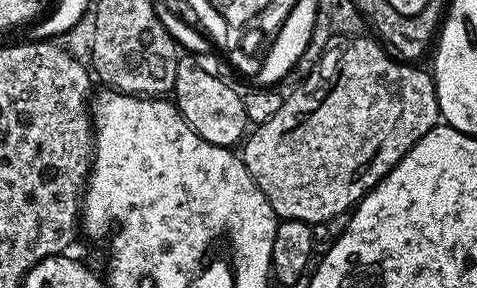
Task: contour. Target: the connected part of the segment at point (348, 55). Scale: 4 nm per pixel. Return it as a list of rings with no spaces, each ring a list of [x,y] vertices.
[[[368,34],[340,38],[335,42],[337,44],[330,45],[328,52],[321,54],[320,61],[316,64],[316,69],[292,93],[289,91],[285,95],[282,110],[278,110],[278,114],[274,114],[274,118],[270,118],[270,122],[255,125],[247,133],[242,144],[242,149],[244,148],[242,159],[244,165],[248,168],[248,173],[252,175],[254,182],[262,190],[262,194],[266,194],[266,198],[272,204],[274,214],[281,221],[301,220],[308,225],[318,226],[318,224],[326,223],[327,220],[334,219],[335,216],[342,215],[341,217],[343,217],[349,210],[355,209],[356,205],[360,203],[360,199],[375,184],[379,184],[382,178],[386,178],[386,174],[390,174],[390,170],[394,170],[394,166],[415,146],[418,138],[430,134],[430,130],[441,123],[442,120],[440,115],[440,95],[436,93],[436,81],[431,71],[423,72],[422,69],[416,68],[420,66],[413,66],[411,63],[401,62],[399,59],[393,58],[386,51],[383,43],[377,42]]]

